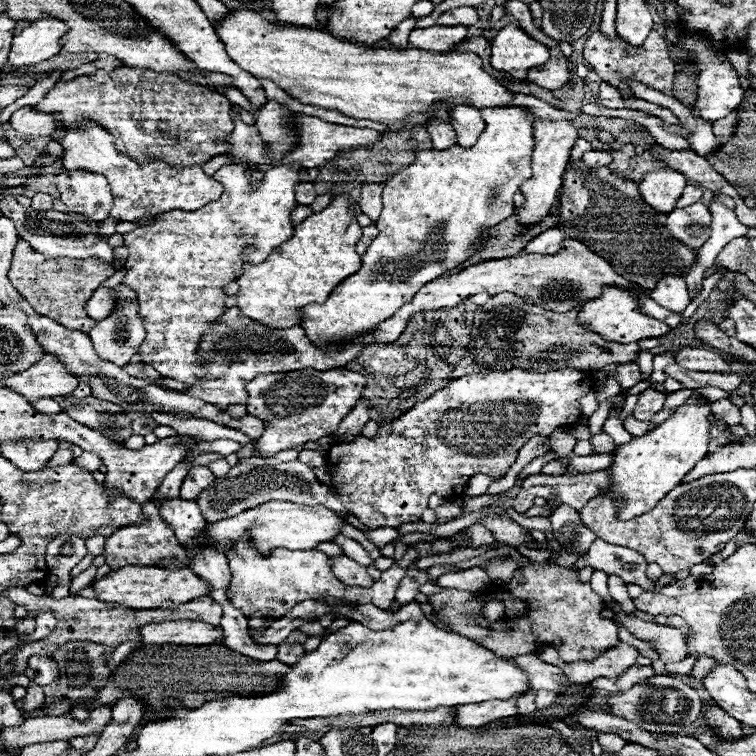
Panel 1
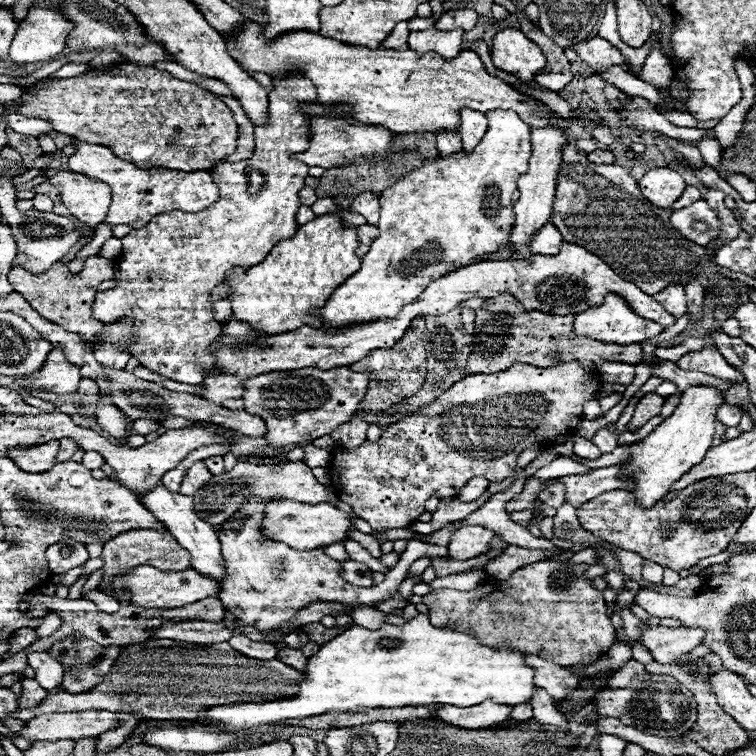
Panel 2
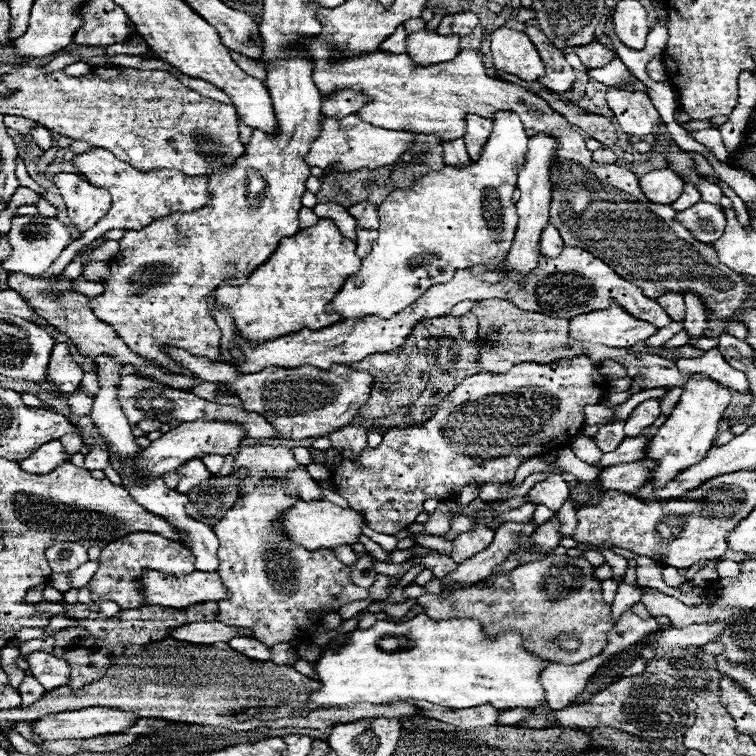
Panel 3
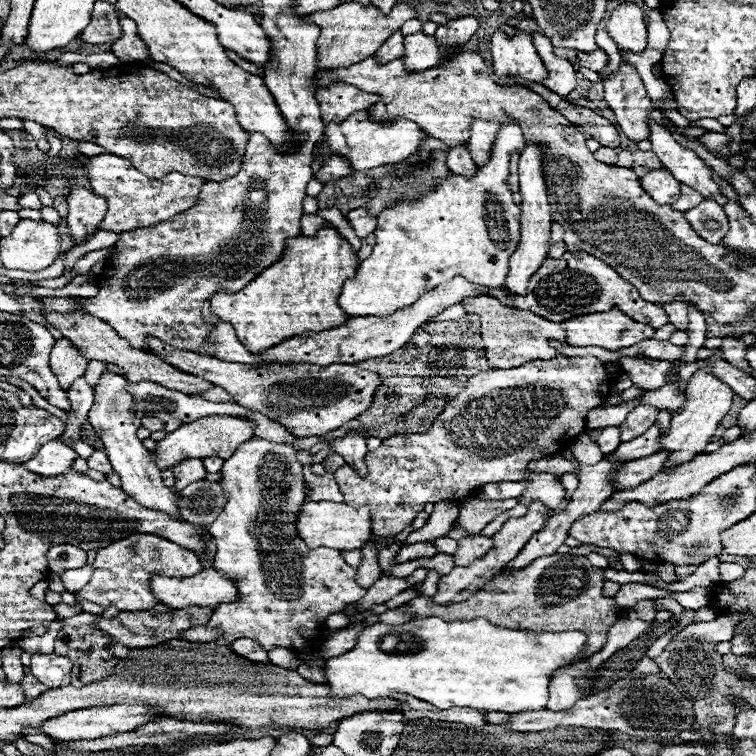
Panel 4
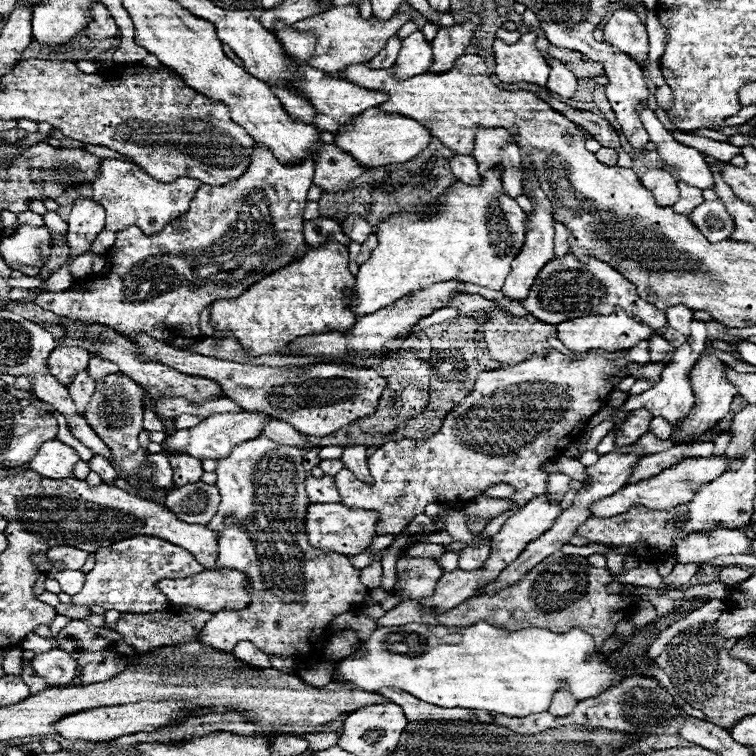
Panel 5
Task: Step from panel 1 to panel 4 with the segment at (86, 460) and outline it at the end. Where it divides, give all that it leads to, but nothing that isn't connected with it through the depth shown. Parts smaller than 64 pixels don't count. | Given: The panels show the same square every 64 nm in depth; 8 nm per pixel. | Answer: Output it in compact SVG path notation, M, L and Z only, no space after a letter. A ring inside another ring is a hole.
M98 450L88 458L88 466L90 466L90 470L102 472L104 476L108 476L108 474L112 474L112 472L114 472L114 470L112 470L112 466L110 466L108 456L106 456L104 452L98 452Z

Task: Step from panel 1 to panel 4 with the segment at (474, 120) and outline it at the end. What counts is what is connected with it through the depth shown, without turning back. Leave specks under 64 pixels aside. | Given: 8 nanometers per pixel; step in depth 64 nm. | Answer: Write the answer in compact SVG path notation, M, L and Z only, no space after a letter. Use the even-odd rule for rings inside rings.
M474 120L468 150L470 150L476 166L486 164L486 160L490 160L490 154L492 154L492 148L494 148L494 138L496 138L498 132L500 132L500 124Z

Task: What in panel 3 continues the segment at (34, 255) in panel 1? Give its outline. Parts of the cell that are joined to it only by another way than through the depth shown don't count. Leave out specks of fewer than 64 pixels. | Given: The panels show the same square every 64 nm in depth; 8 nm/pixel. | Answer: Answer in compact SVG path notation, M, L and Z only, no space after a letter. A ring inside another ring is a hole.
M90 262L84 270L84 278L92 282L102 282L110 276L110 266L108 262ZM12 274L8 276L8 284L12 290L16 290L18 294L22 294L28 304L32 306L32 310L36 310L50 326L54 326L58 332L66 334L70 340L74 340L74 346L78 348L78 352L82 356L90 356L92 360L98 356L114 356L120 364L124 366L134 366L134 374L138 376L150 376L152 380L158 380L158 384L166 384L168 388L178 388L178 390L192 390L200 384L198 378L190 378L190 376L182 376L182 374L174 374L158 364L148 362L146 358L142 358L140 354L132 352L122 338L118 338L118 334L112 330L110 324L98 320L92 310L88 308L90 298L82 296L82 294L74 294L68 292L70 290L70 282L56 282L54 280L44 280L44 278L30 278L24 274Z

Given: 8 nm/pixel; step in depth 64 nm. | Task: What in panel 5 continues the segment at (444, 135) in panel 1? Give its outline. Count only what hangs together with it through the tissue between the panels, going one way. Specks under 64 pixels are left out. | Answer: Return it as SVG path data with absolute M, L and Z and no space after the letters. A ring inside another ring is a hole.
M454 156L450 160L450 170L464 184L470 184L470 186L482 184L482 180L478 176L478 164L472 156Z

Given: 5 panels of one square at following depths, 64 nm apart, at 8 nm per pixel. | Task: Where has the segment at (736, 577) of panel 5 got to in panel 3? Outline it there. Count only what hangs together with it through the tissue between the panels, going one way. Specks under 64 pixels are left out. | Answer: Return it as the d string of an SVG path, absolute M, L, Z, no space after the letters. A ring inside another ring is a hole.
M722 560L718 564L718 574L720 574L720 578L734 578L740 574L740 564L730 562L730 560Z

